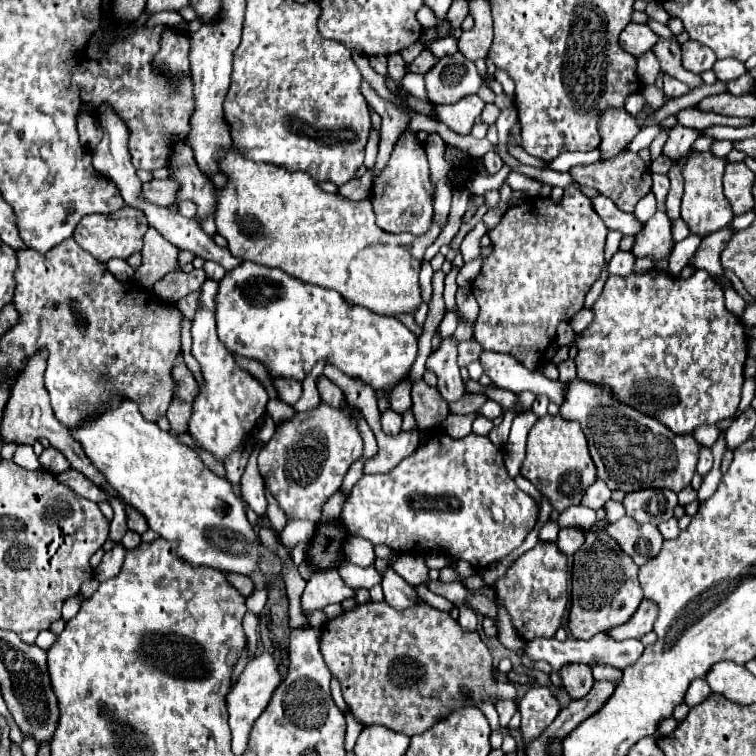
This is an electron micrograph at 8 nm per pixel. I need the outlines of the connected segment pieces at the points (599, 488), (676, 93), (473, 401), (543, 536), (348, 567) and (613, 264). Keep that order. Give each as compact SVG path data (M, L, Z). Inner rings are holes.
M600 478L586 490L584 498L582 498L582 504L592 508L592 510L598 510L602 508L606 502L610 500L610 488L606 486L606 482L602 482Z
M664 74L664 94L668 98L680 98L688 92L690 92L690 88L684 82L678 82L676 78L670 78L668 74Z
M464 394L458 402L450 404L450 414L472 414L476 412L488 398L484 394Z
M546 522L542 528L540 528L540 532L538 532L538 540L540 542L554 542L556 540L556 536L558 536L558 524L556 522Z
M344 562L340 568L340 578L350 586L350 588L372 588L374 584L380 584L380 574L376 572L375 564L370 568L360 568L352 566L350 562Z
M616 252L608 264L608 274L628 276L634 266L634 254L632 252Z

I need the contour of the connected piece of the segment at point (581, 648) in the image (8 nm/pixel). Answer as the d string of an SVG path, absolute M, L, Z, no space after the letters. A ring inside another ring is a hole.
M596 634L592 640L576 640L576 638L568 638L564 642L556 640L556 638L534 638L530 642L524 642L524 652L530 660L546 660L554 670L550 673L552 683L557 687L562 687L561 679L559 677L560 668L566 664L574 664L574 662L582 662L582 664L610 664L616 666L620 670L624 670L626 666L634 664L642 652L644 652L644 644L640 640L624 640L624 642L614 642L610 636Z

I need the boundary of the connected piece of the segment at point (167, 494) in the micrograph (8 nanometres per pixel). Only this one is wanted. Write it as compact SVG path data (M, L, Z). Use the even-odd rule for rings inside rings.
M122 400L116 410L108 410L94 420L82 422L76 430L72 430L72 436L82 444L92 464L108 478L110 486L118 490L120 498L128 506L136 508L146 518L148 526L160 534L160 538L178 542L178 558L190 562L192 566L208 566L226 574L252 576L258 572L262 560L262 544L254 532L254 526L248 522L244 502L234 494L232 484L208 470L196 452L180 444L176 436L160 430L154 422L146 422L134 402Z

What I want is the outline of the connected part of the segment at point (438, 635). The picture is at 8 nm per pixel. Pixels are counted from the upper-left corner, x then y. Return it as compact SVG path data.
M368 602L368 604L362 604L362 606L356 606L354 610L348 610L344 614L340 614L338 618L334 620L328 620L326 626L322 628L322 638L320 638L320 652L324 656L324 662L326 666L330 668L330 672L340 680L342 684L342 694L344 694L344 700L350 708L350 712L362 722L362 724L382 724L382 726L388 726L390 730L394 732L400 732L400 734L406 734L406 736L414 736L414 734L422 734L424 730L432 728L436 722L440 722L442 718L446 718L450 712L454 710L460 710L464 706L470 706L470 702L464 698L462 694L462 688L468 688L472 692L472 696L476 700L486 700L486 702L496 702L494 698L500 698L500 700L514 700L516 698L516 688L510 686L510 684L502 684L502 682L496 682L494 676L492 676L492 656L486 648L486 644L480 640L478 632L464 632L460 628L460 624L456 620L450 618L448 612L440 612L432 606L424 606L424 604L416 604L408 610L394 610L390 608L386 602Z

